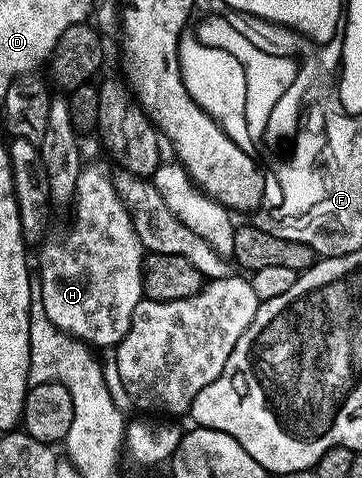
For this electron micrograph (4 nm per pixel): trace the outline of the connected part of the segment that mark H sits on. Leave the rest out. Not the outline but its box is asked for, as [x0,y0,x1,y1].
[36,165,144,348]

